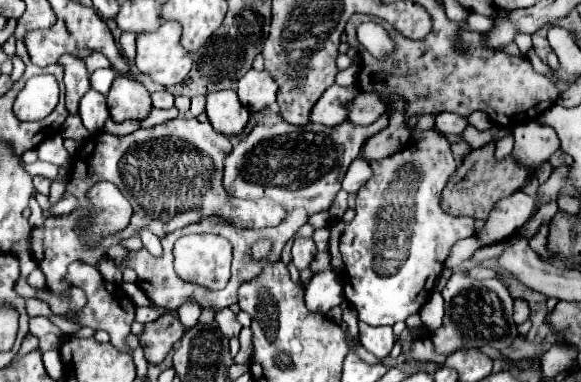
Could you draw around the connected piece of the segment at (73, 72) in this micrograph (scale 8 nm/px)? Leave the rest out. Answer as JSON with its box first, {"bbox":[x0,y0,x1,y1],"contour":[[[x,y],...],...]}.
{"bbox":[57,55,91,113],"contour":[[[63,55],[57,61],[63,71],[65,71],[65,103],[67,103],[67,111],[69,113],[77,113],[77,105],[79,99],[91,89],[89,83],[89,71],[85,67],[85,61],[75,57],[75,55]]]}

